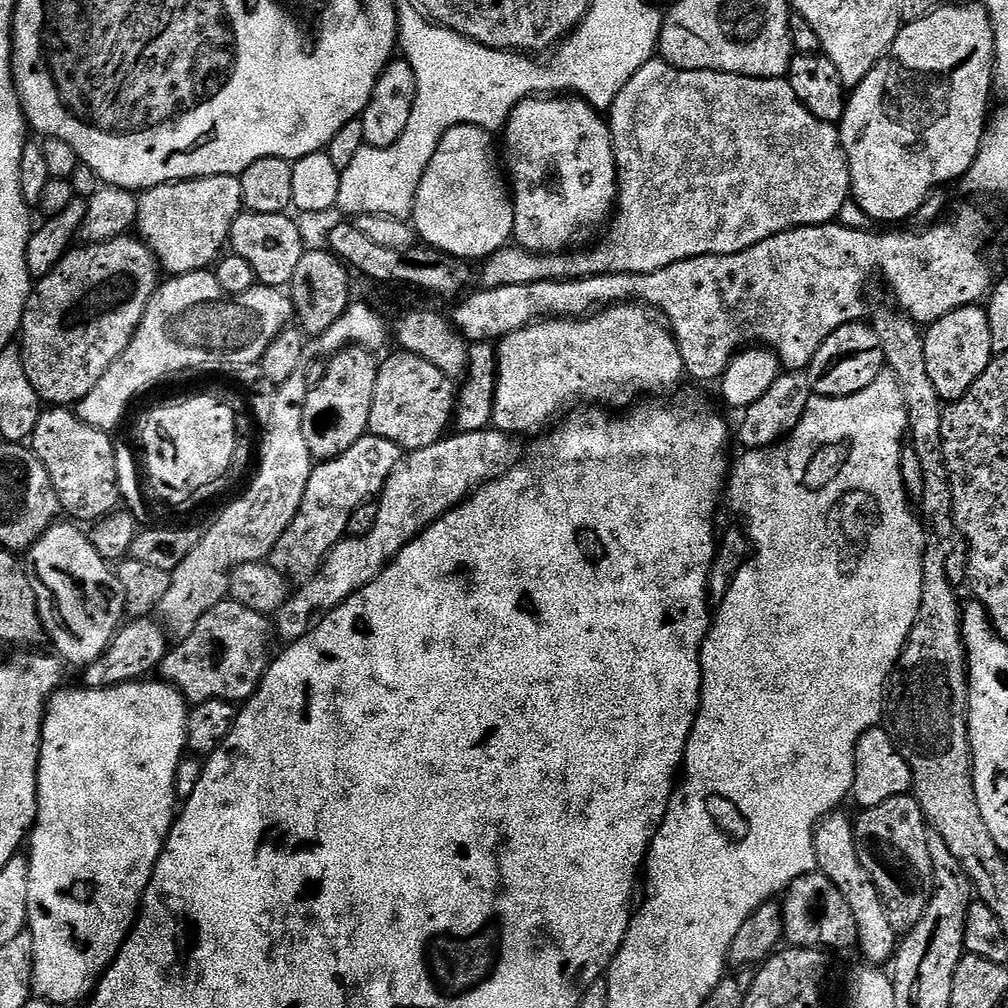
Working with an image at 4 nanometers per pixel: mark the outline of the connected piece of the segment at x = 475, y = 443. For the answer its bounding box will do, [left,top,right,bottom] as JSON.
[274,430,513,642]

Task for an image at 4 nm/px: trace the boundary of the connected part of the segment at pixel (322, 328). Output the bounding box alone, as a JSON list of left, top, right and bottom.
[290,247,354,338]

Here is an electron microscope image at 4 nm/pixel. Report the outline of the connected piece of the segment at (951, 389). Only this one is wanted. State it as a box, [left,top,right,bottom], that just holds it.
[924,304,994,401]

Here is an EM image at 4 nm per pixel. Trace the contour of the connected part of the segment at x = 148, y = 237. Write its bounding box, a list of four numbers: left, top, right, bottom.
[134,176,243,277]

